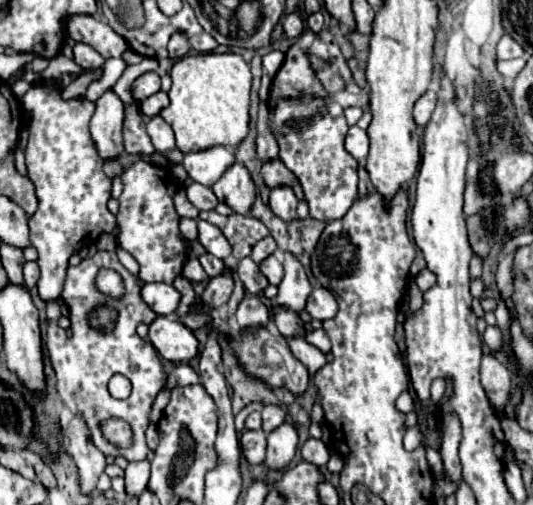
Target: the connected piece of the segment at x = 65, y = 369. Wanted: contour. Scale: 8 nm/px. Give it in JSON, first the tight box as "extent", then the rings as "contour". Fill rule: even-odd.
{"extent":[47,251,166,461],"contour":[[[98,251],[94,257],[84,259],[78,267],[68,267],[62,299],[68,305],[68,311],[70,311],[68,317],[70,317],[70,323],[72,323],[70,325],[72,337],[68,337],[66,331],[58,327],[60,334],[56,334],[57,331],[52,332],[55,336],[60,335],[60,339],[50,339],[50,346],[47,344],[50,359],[52,359],[52,367],[56,371],[58,393],[62,397],[62,401],[66,403],[66,407],[72,413],[84,415],[84,419],[88,421],[88,427],[92,431],[92,439],[104,455],[114,455],[114,457],[124,455],[128,461],[146,459],[148,447],[146,447],[144,431],[148,427],[148,413],[150,413],[150,407],[154,403],[154,397],[158,395],[158,391],[166,383],[166,365],[160,359],[154,345],[138,337],[136,327],[140,323],[150,325],[158,315],[140,299],[138,277],[128,273],[126,267],[122,267],[122,263],[118,261],[114,251]],[[100,267],[114,269],[122,275],[122,279],[126,283],[126,293],[120,301],[114,301],[114,299],[96,291],[94,277],[96,277]],[[100,305],[116,309],[116,313],[118,313],[116,325],[114,325],[112,331],[104,333],[104,331],[98,331],[90,325],[90,313],[92,313],[94,307],[100,307]],[[116,373],[126,375],[132,383],[132,395],[124,401],[114,399],[108,393],[108,379]],[[108,417],[120,417],[132,427],[132,445],[130,447],[126,447],[126,449],[116,447],[114,443],[110,443],[104,437],[100,427],[102,427],[102,421],[108,419]]]}

